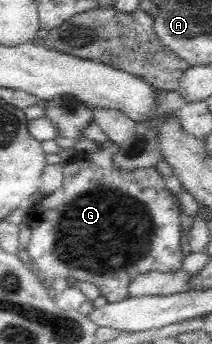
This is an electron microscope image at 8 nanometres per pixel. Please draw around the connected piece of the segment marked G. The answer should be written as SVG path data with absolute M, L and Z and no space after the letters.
M104 142L99 145L97 150L88 153L77 153L75 160L64 165L63 182L59 188L55 189L50 195L43 197L41 206L35 208L35 220L28 224L31 226L31 238L29 246L26 248L31 261L39 268L40 282L43 287L49 287L56 278L66 278L72 276L73 280L88 280L89 284L97 286L97 292L101 296L105 296L105 300L111 303L125 300L130 296L129 286L138 277L149 273L174 273L182 268L184 261L183 251L181 247L181 220L179 219L179 211L174 195L165 186L163 175L157 170L156 166L142 168L138 172L130 171L127 168L121 168L114 163L119 145L112 142Z

